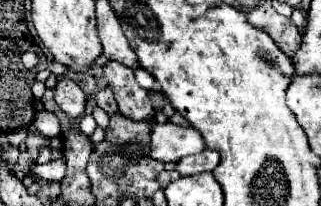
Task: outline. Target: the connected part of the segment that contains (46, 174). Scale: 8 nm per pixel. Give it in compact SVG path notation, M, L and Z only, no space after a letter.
M54 159L44 165L34 165L32 173L34 173L34 177L44 179L44 181L60 181L66 173L66 163L62 159Z

